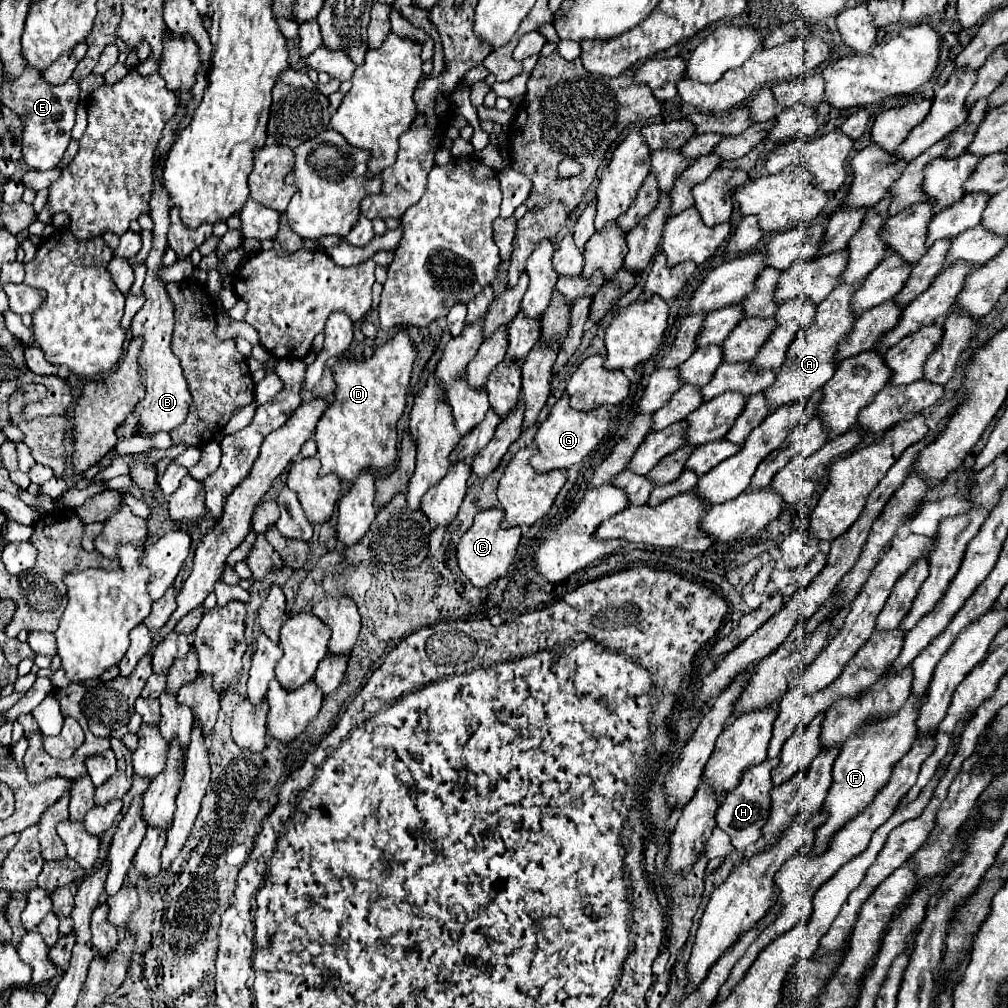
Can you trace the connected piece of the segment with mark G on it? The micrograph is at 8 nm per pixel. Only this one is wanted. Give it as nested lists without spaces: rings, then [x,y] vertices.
[[[564,392],[564,396],[552,406],[548,418],[538,426],[534,438],[534,446],[538,448],[538,454],[530,458],[530,466],[536,472],[548,472],[548,470],[566,470],[578,464],[602,442],[604,434],[608,432],[608,424],[610,424],[610,416],[606,408],[594,408],[588,412],[574,410]]]

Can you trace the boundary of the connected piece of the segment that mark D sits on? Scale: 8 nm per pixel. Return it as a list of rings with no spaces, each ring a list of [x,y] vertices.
[[[402,328],[378,346],[370,358],[332,358],[326,362],[334,372],[336,390],[332,404],[326,408],[314,430],[322,476],[336,472],[340,480],[352,482],[362,470],[382,472],[396,462],[396,422],[406,406],[406,390],[414,358],[414,342]]]

